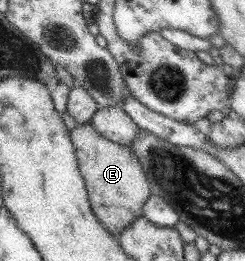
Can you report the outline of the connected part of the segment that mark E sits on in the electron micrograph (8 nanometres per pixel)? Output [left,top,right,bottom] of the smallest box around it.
[69,121,151,237]

